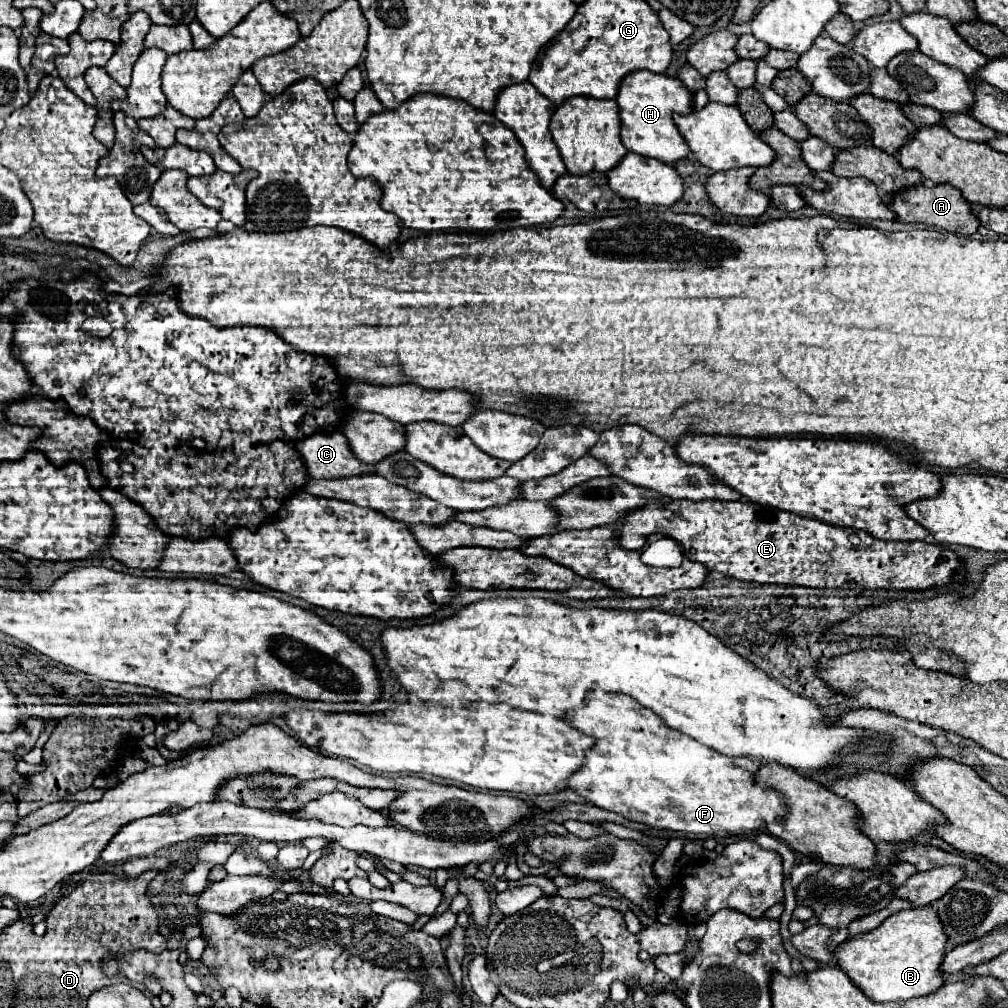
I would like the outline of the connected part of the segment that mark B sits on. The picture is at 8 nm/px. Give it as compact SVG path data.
M932 907L908 909L890 915L874 931L842 941L834 955L838 967L866 997L870 997L870 1001L902 1001L930 995L944 985L940 963L946 955L946 933Z

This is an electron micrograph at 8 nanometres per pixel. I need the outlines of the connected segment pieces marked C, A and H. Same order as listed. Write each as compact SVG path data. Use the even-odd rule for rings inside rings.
M314 433L296 443L310 477L314 479L344 479L356 475L374 475L376 465L362 463L354 457L344 433Z
M918 185L908 191L894 195L890 207L896 211L898 221L902 223L926 223L936 229L944 229L950 233L976 233L980 227L978 217L974 215L972 205L962 197L962 193L952 185Z
M634 71L620 83L616 101L622 119L622 143L628 151L658 159L666 165L676 165L692 153L672 119L674 113L688 115L694 111L694 95L682 85L680 79L650 71Z

